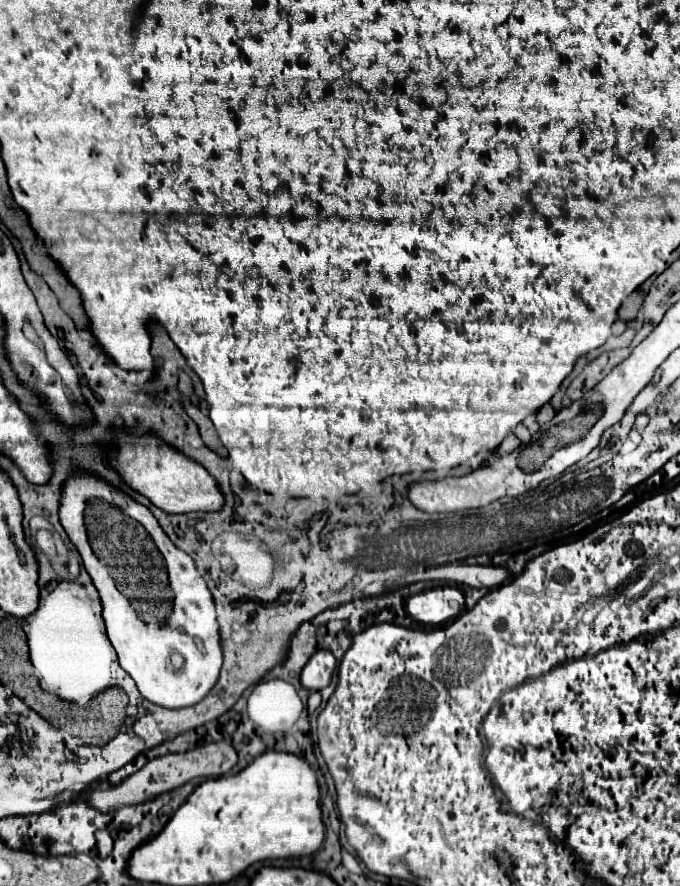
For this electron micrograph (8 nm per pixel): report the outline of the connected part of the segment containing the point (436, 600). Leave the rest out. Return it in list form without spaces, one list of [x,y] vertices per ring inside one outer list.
[[[442,586],[430,588],[420,594],[414,594],[406,602],[406,614],[418,622],[428,626],[444,624],[456,618],[464,610],[464,594],[458,588]]]

